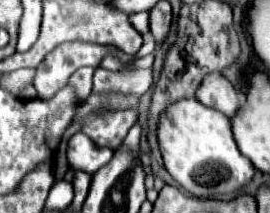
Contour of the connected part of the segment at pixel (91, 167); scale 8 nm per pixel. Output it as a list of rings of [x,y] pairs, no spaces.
[[[82,132],[74,134],[68,140],[68,164],[76,170],[84,170],[88,174],[94,174],[96,170],[106,166],[112,156],[114,156],[114,152],[110,148],[96,146]]]

